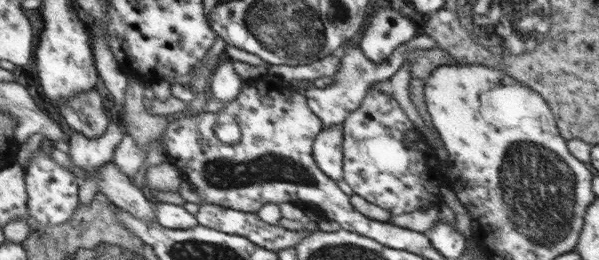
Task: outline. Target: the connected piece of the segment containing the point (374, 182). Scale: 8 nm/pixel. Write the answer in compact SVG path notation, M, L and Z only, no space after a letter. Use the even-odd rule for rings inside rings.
M371 87L361 105L342 123L343 180L355 195L391 213L402 215L425 210L441 201L428 159L432 146L390 95Z

